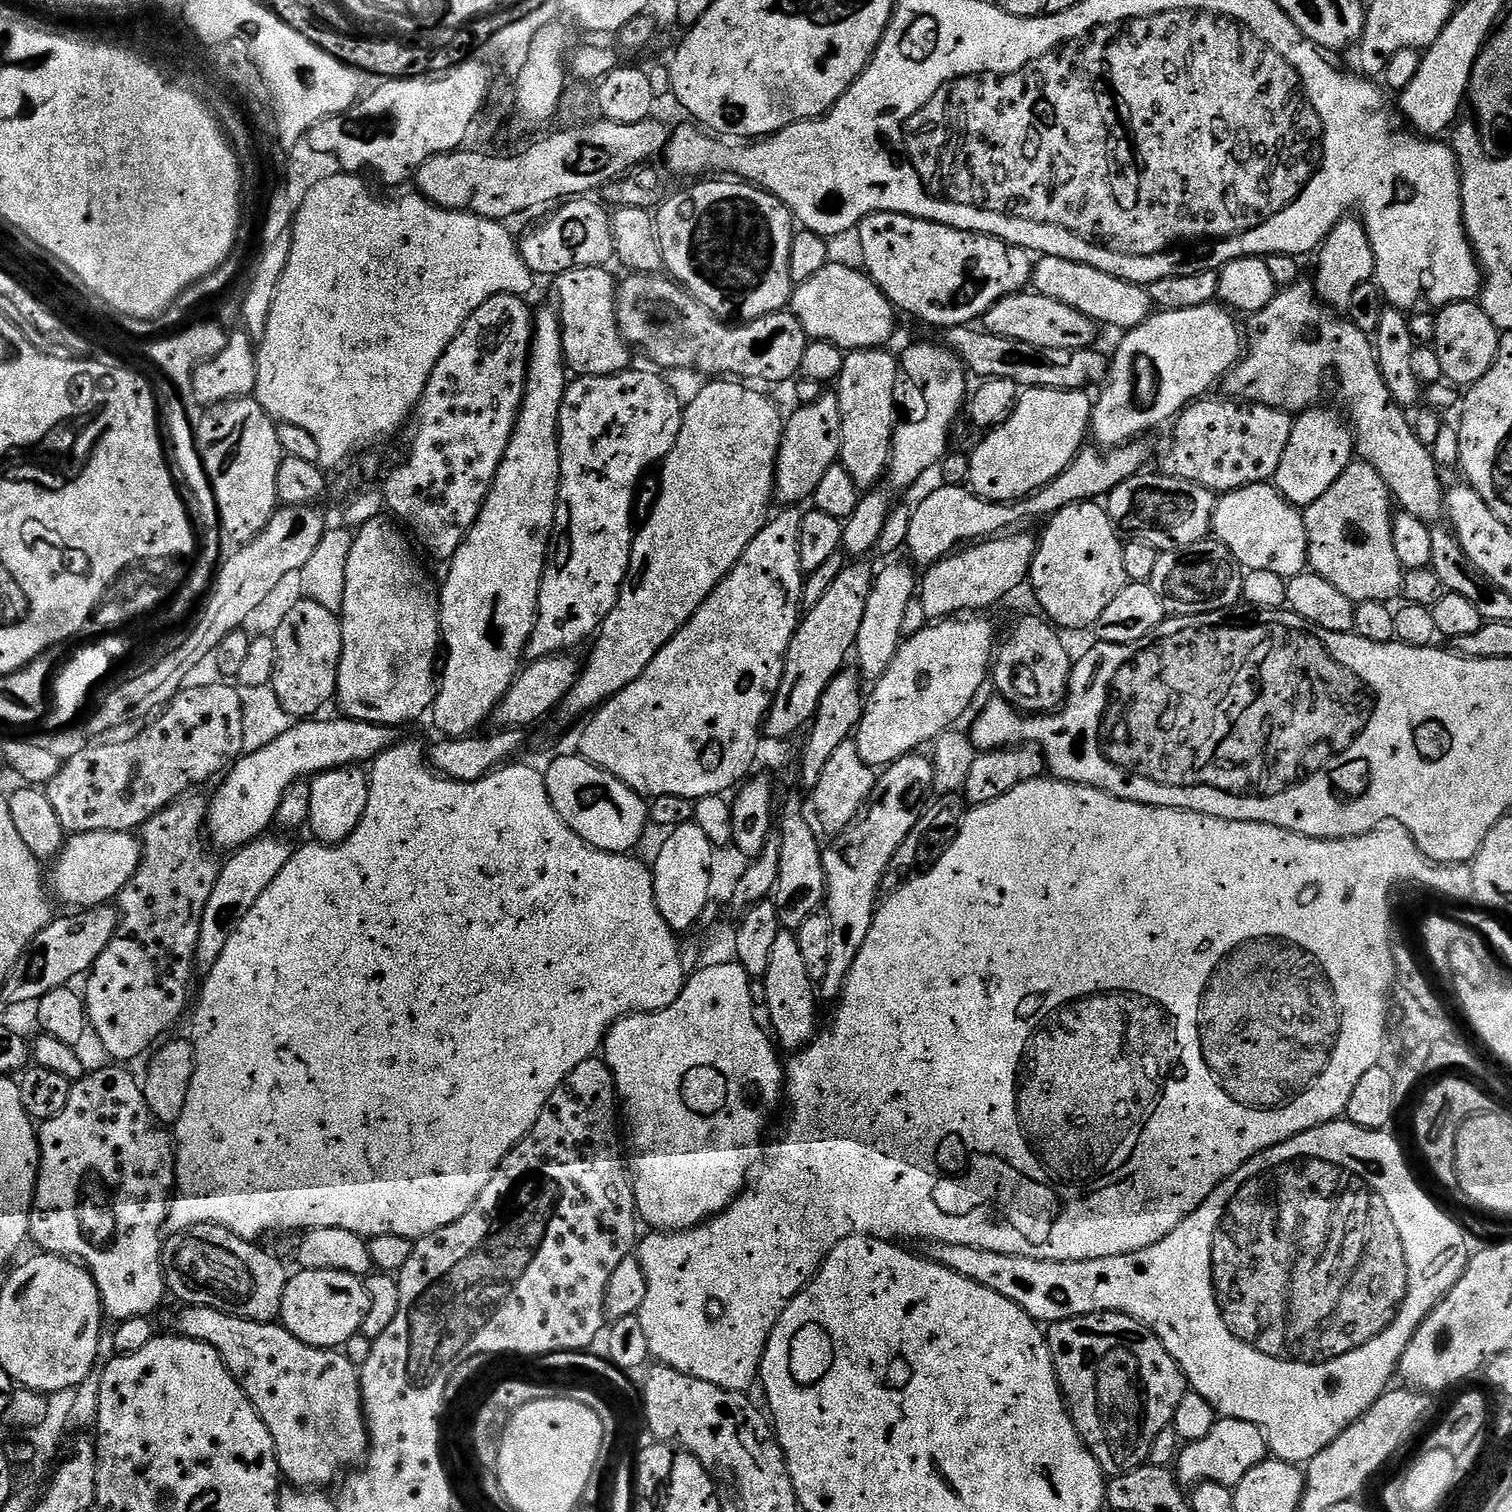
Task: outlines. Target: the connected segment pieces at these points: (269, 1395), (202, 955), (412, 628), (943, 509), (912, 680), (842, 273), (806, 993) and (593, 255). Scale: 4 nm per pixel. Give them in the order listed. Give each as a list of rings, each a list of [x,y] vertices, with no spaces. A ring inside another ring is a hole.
[[[184,1306],[179,1310],[181,1312],[176,1316],[175,1331],[179,1333],[179,1335],[190,1338],[191,1340],[206,1342],[210,1346],[214,1346],[214,1350],[218,1350],[222,1362],[231,1370],[232,1375],[240,1381],[242,1390],[246,1394],[248,1401],[254,1406],[254,1410],[258,1410],[262,1422],[266,1422],[266,1430],[270,1430],[270,1438],[274,1438],[280,1475],[289,1485],[305,1490],[327,1489],[329,1486],[335,1485],[345,1473],[355,1469],[357,1465],[367,1457],[370,1441],[368,1439],[368,1421],[364,1415],[364,1395],[360,1389],[360,1369],[357,1365],[350,1362],[350,1358],[344,1355],[343,1351],[335,1348],[315,1348],[314,1346],[310,1346],[306,1342],[294,1338],[294,1334],[290,1334],[290,1330],[286,1330],[283,1324],[279,1322],[273,1322],[271,1324],[250,1322],[249,1320],[238,1318],[237,1316],[222,1314],[222,1310],[210,1310],[206,1306],[198,1306],[197,1308]]]
[[[265,834],[259,840],[239,848],[231,853],[227,861],[223,861],[218,882],[214,882],[214,891],[210,894],[210,902],[206,902],[206,914],[202,914],[202,926],[196,947],[196,966],[201,973],[207,974],[218,958],[222,958],[222,950],[226,950],[226,942],[230,942],[230,934],[238,930],[238,922],[250,914],[254,902],[266,894],[266,886],[282,874],[282,866],[290,862],[294,844],[288,840],[275,840],[272,834]]]
[[[381,514],[378,518],[370,518],[361,528],[355,529],[353,546],[346,560],[346,590],[344,604],[338,613],[342,626],[342,658],[338,670],[335,699],[340,700],[340,708],[345,717],[350,720],[360,720],[362,723],[403,726],[411,720],[416,720],[420,715],[431,709],[432,701],[436,699],[438,691],[438,664],[436,668],[436,651],[441,651],[442,637],[440,634],[440,597],[437,585],[432,585],[428,572],[416,561],[414,553],[408,549],[409,537],[387,515]]]
[[[1144,442],[1122,444],[1119,448],[1107,450],[1085,446],[1080,449],[1074,462],[1070,462],[1070,466],[1066,466],[1066,470],[1058,474],[1058,478],[1023,500],[1011,504],[983,500],[967,487],[959,488],[956,484],[936,488],[917,508],[911,509],[906,552],[913,556],[911,559],[917,565],[937,564],[943,556],[950,555],[961,546],[999,536],[1017,526],[1028,526],[1031,520],[1047,521],[1066,506],[1099,501],[1143,469],[1140,467],[1148,460],[1148,448],[1140,443]]]
[[[949,618],[929,623],[921,632],[907,637],[901,643],[894,662],[886,674],[875,681],[876,688],[867,697],[864,716],[854,733],[856,752],[874,770],[883,769],[904,756],[913,755],[923,744],[931,745],[953,727],[955,720],[964,716],[964,711],[972,704],[972,699],[980,692],[984,680],[989,679],[994,663],[994,640],[992,644],[992,624],[988,618]]]
[[[829,262],[810,282],[795,285],[790,310],[802,322],[804,335],[809,341],[824,340],[841,350],[883,349],[896,332],[897,309],[888,301],[888,295],[878,287],[872,277],[858,268],[847,268]]]
[[[782,930],[778,938],[774,940],[774,947],[770,954],[770,966],[766,968],[766,974],[762,978],[766,990],[766,1004],[764,1008],[768,1013],[768,1020],[772,1023],[771,1031],[774,1033],[774,1040],[785,1053],[799,1054],[816,1039],[818,1027],[816,1028],[816,996],[818,1000],[818,988],[807,972],[805,959],[802,958],[801,947],[797,933],[792,930]]]
[[[573,198],[561,203],[553,212],[556,213],[545,224],[538,225],[525,240],[519,241],[522,258],[526,266],[530,266],[533,274],[540,278],[543,276],[555,278],[564,272],[569,272],[571,268],[602,268],[611,265],[611,260],[614,260],[616,243],[612,237],[612,217],[609,209],[603,203],[595,204],[592,198]]]

